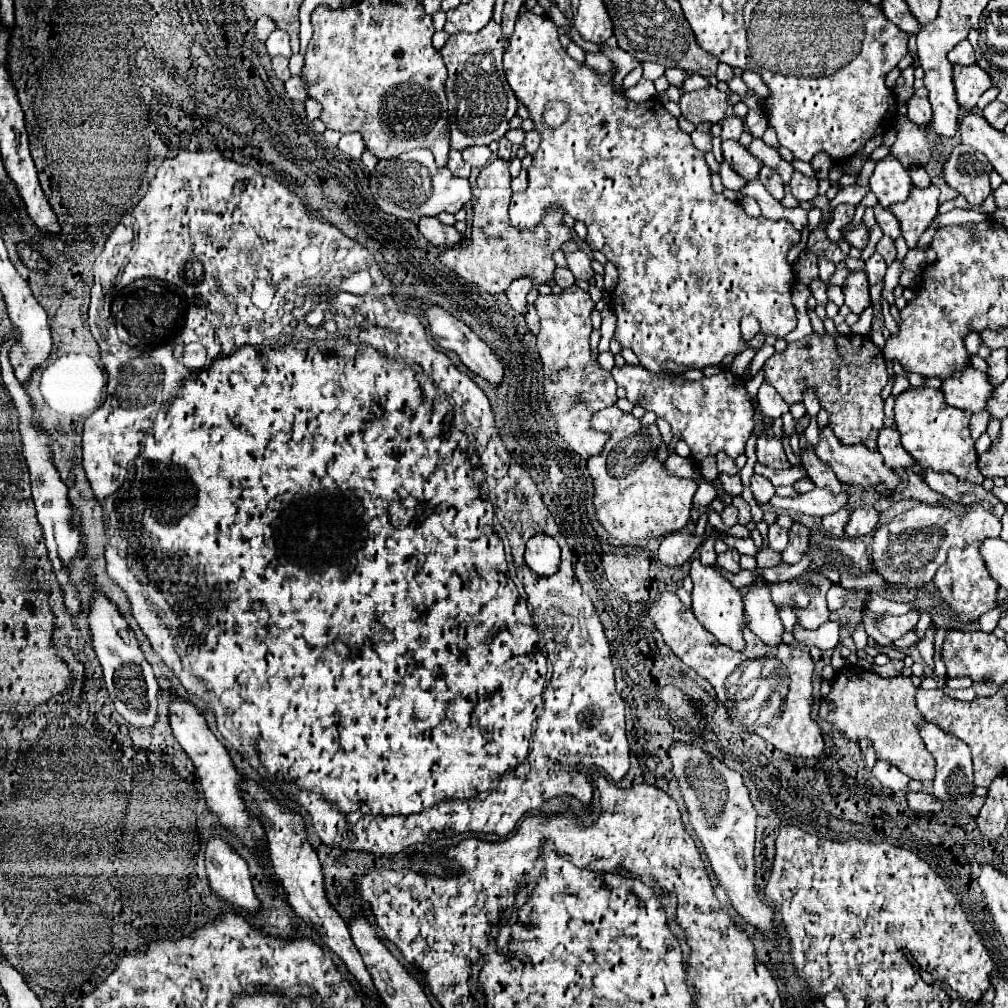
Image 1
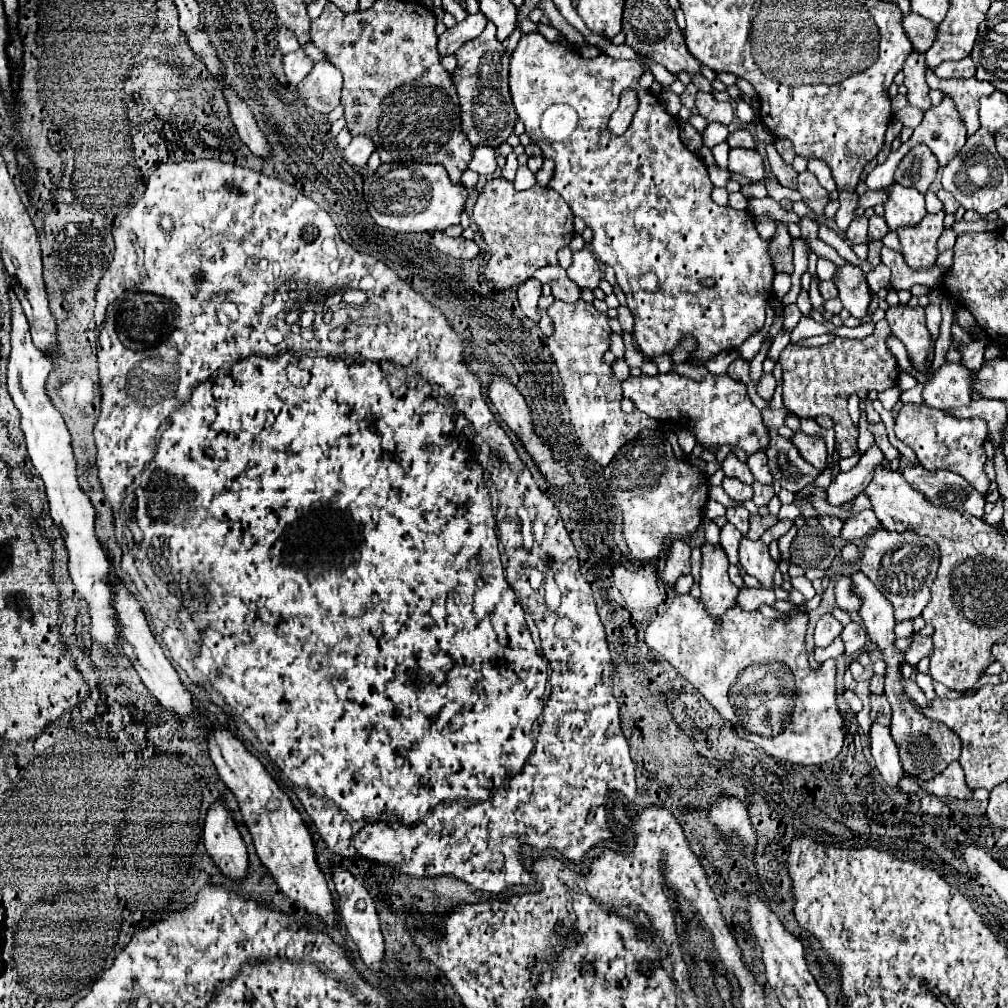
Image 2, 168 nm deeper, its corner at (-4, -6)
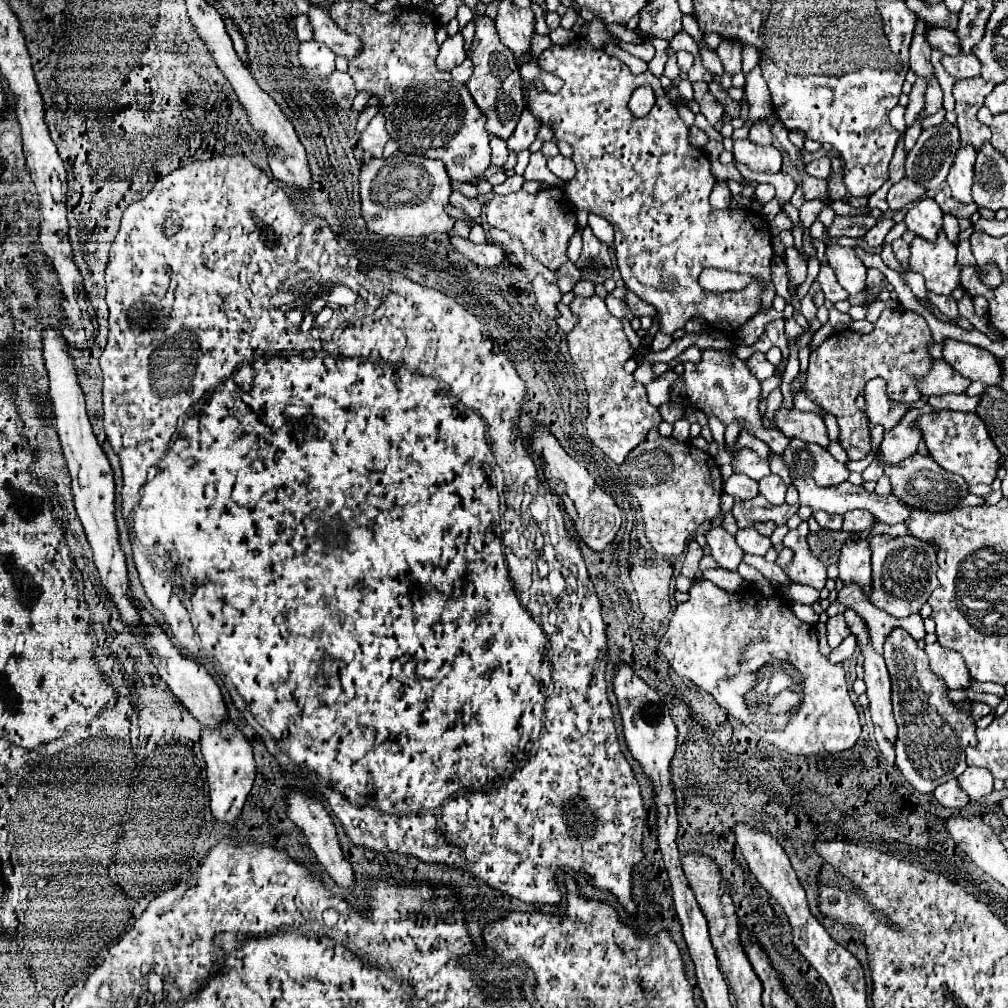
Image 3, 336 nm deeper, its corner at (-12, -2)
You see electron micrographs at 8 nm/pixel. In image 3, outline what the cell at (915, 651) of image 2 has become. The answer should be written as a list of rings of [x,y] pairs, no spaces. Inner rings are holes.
[[[933,643],[933,645],[925,645],[925,653],[929,657],[931,671],[939,679],[943,679],[943,683],[949,689],[969,687],[971,677],[967,673],[963,657],[957,651],[951,651],[951,649],[947,649],[947,647],[939,645],[939,643]]]

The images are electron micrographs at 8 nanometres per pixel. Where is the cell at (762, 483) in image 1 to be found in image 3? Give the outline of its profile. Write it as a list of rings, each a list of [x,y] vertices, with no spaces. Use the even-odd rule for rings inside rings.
[[[767,475],[759,481],[759,493],[771,503],[771,505],[783,505],[785,503],[785,491],[787,485],[779,475]]]

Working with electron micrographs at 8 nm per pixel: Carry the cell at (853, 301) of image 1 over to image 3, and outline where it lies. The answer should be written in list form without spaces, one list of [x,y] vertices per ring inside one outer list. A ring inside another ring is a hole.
[[[831,243],[827,247],[827,259],[837,275],[839,285],[849,293],[849,297],[857,297],[859,293],[865,291],[867,267],[851,247],[841,247],[837,243]]]

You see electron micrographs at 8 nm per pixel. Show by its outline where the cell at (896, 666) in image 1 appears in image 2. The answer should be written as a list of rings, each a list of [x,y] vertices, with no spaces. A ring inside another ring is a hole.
[[[904,679],[903,687],[906,695],[912,698],[920,707],[923,708],[928,705],[929,701],[915,682],[912,682],[910,679]]]

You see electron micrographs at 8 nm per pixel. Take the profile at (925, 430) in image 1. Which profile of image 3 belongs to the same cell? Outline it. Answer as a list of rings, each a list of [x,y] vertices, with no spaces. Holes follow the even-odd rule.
[[[933,411],[921,415],[915,421],[915,427],[921,429],[923,441],[929,449],[929,455],[947,471],[959,473],[969,485],[993,483],[999,469],[999,449],[991,441],[987,427],[977,413],[957,413],[957,411]]]

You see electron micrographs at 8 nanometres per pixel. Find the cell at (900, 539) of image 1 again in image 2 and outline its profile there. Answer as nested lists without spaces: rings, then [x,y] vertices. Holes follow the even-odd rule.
[[[877,529],[875,533],[871,533],[867,537],[865,543],[865,551],[861,553],[859,559],[859,569],[875,583],[875,587],[891,601],[893,611],[895,611],[895,619],[903,621],[903,619],[915,619],[917,615],[921,615],[923,607],[927,605],[927,601],[931,599],[931,583],[935,579],[939,567],[939,549],[935,549],[935,541],[927,539],[927,537],[919,537],[915,533],[887,533],[885,529]]]

